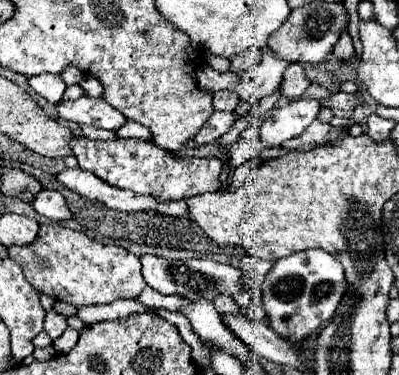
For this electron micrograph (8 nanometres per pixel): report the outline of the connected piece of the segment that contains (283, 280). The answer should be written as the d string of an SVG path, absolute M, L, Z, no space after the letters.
M306 249L306 251L298 251L294 255L288 255L284 259L278 259L262 283L262 301L264 301L264 309L268 315L268 323L282 339L290 341L294 349L302 351L302 345L314 333L320 333L320 329L336 315L336 311L346 295L346 289L348 289L348 283L344 277L342 263L322 249Z

